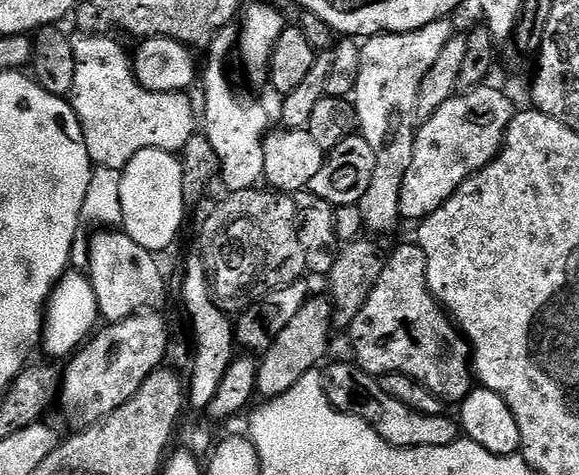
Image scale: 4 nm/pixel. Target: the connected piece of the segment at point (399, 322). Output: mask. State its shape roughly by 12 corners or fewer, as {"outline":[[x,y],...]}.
{"outline":[[424,250],[385,257],[350,324],[369,376],[461,405],[470,342],[431,294]]}

